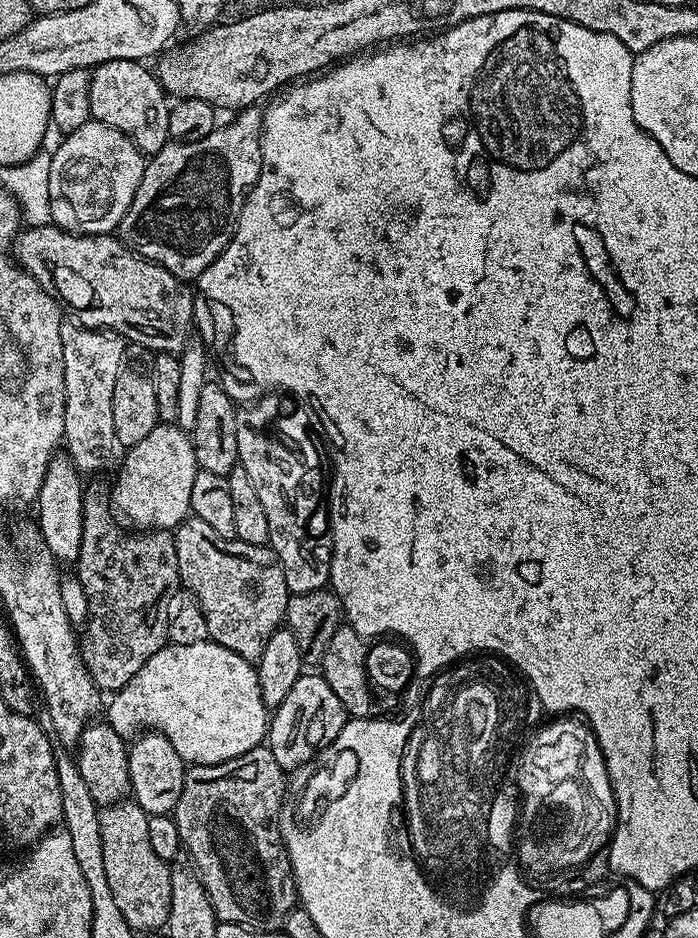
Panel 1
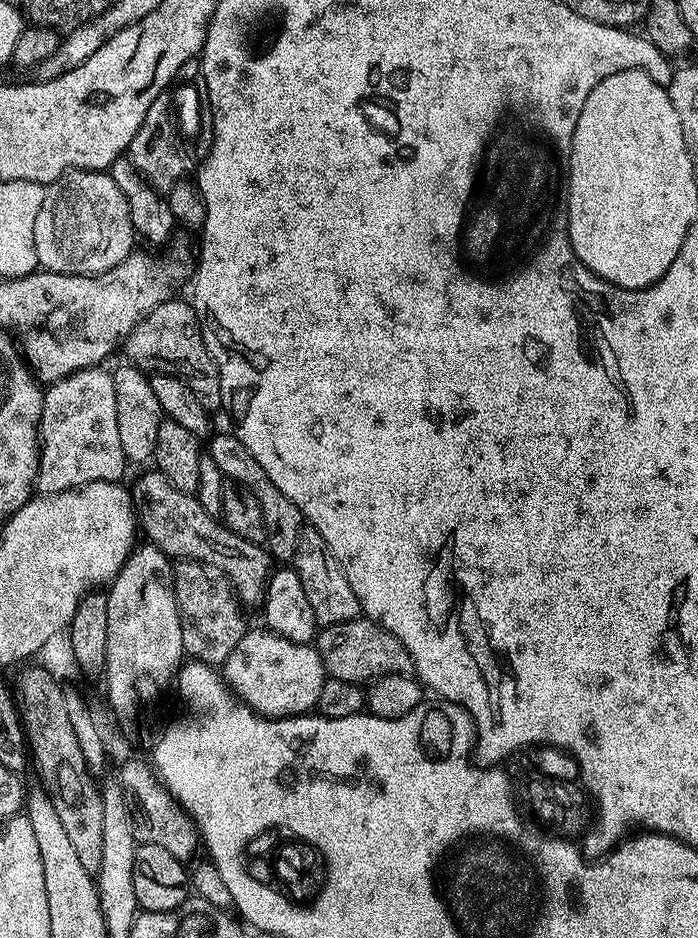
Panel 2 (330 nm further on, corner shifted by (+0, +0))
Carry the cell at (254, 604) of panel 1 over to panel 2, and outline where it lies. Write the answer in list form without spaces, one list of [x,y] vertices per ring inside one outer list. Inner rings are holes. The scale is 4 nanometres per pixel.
[[[151,471],[142,473],[130,484],[132,506],[143,535],[145,532],[148,535],[145,537],[170,558],[203,560],[221,568],[245,605],[259,605],[270,575],[267,551],[261,545],[246,542],[246,538],[234,534],[217,517],[208,514],[193,493],[178,490],[160,471]]]

